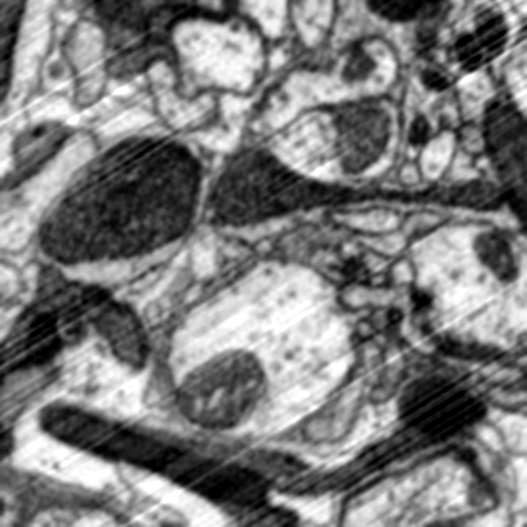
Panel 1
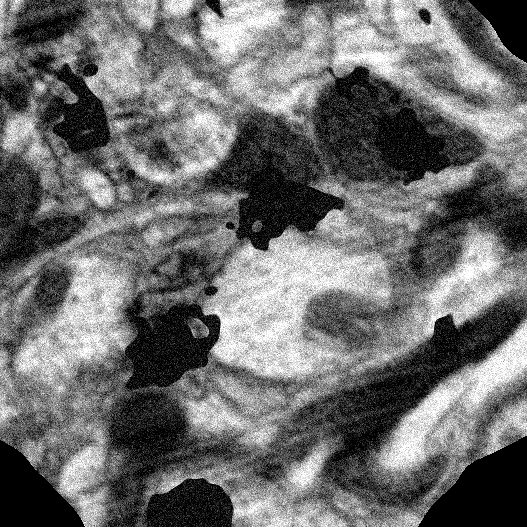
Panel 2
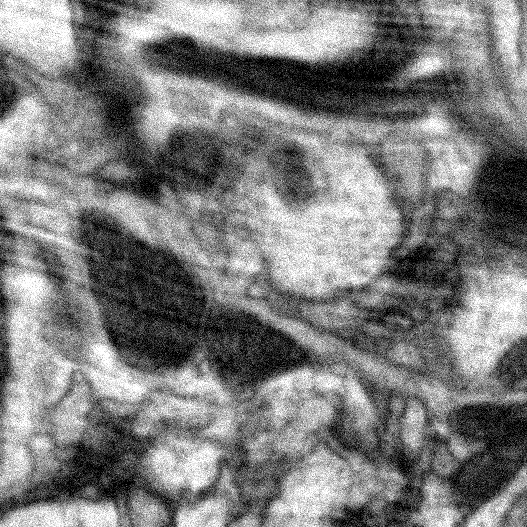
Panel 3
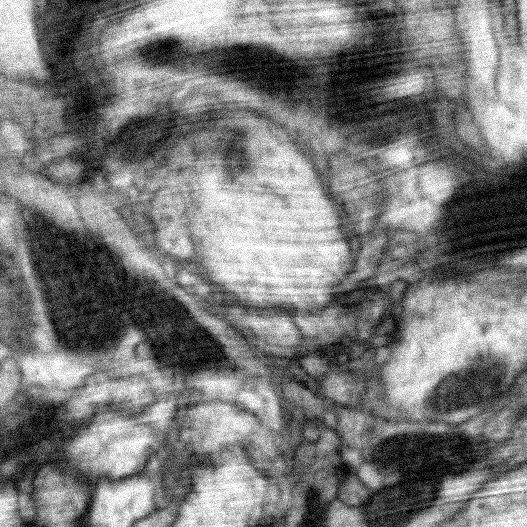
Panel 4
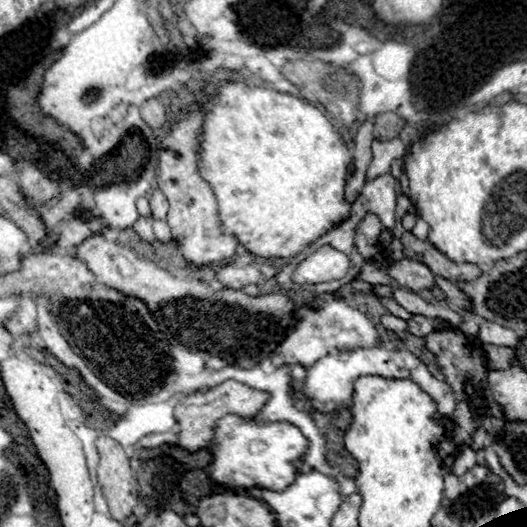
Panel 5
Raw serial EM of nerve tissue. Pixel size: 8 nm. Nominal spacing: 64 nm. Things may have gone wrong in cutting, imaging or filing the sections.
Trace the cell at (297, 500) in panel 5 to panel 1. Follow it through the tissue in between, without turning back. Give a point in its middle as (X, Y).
(264, 0)

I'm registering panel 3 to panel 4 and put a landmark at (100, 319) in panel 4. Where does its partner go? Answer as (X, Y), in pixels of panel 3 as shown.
(161, 336)

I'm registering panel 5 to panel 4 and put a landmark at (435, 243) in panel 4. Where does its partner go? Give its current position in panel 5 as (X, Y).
(410, 115)

